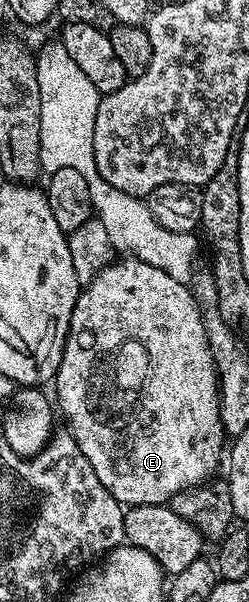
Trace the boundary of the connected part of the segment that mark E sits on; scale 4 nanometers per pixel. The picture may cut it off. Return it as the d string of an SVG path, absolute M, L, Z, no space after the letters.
M127 255L122 259L112 260L100 273L92 276L89 284L80 288L79 298L73 307L73 319L69 323L65 351L61 355L61 367L55 372L53 397L57 402L58 412L63 412L63 417L67 420L66 428L73 435L77 447L81 447L85 459L89 459L93 471L97 471L97 479L101 479L103 486L127 507L161 505L178 492L203 485L216 476L215 468L219 465L219 456L222 453L224 456L225 453L225 434L219 410L219 377L215 372L215 360L209 347L201 306L194 292L187 288L184 282L173 279L173 275L165 275L165 271L149 267L149 263L136 257Z

